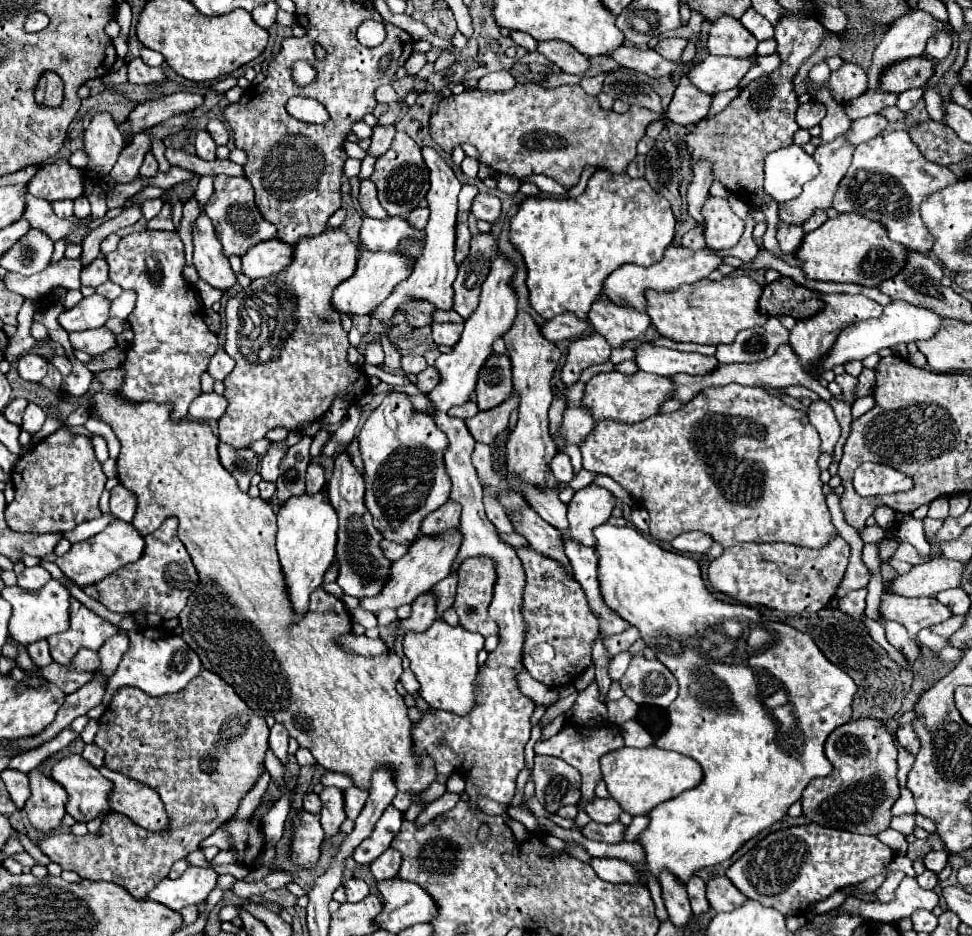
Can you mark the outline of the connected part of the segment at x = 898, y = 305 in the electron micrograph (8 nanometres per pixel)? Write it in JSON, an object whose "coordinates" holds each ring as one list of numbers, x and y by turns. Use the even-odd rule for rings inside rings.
{"coordinates":[[891,301,889,305,885,305,881,317,869,319,869,321,859,321,855,325,845,327,841,331,841,335,837,337,837,345,833,347,833,353,829,353,829,357,825,357,825,361,821,365,817,365,817,369,813,369,813,371,821,373,825,369,833,369,835,365,843,365,845,361,865,359,883,347,895,347,899,343,927,341,929,337,937,335,943,321,945,321,945,317,935,315,935,311,931,311,927,307,919,307,919,305,913,305,907,301]]}

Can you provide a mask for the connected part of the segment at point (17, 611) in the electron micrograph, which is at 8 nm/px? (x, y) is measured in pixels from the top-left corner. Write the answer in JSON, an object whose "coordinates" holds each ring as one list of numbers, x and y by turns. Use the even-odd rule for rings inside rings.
{"coordinates":[[51,579,45,587,37,591,23,591,21,587,5,587,1,597,11,603,13,613,9,619,9,635,15,641,29,645,39,639,47,639,51,635,63,633,69,627,69,591,55,579]]}

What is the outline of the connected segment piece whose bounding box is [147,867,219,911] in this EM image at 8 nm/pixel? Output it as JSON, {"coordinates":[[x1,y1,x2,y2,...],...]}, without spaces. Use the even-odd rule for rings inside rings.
{"coordinates":[[189,867,179,879,165,877,149,895,147,899,159,901,169,909,181,911,185,905,199,905,205,903,209,893,217,885,217,873,205,867]]}

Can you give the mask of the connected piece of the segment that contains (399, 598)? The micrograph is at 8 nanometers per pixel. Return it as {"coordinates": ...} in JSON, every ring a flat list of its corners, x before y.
{"coordinates":[[451,529,439,535,429,535,429,537,421,537,419,541,415,541,409,551,393,563,393,573,389,577,389,585,385,585,385,593,381,593,381,597,367,597,361,601,361,607,377,613,385,607,401,607,405,603,411,603,417,599,417,595,429,591,435,583,439,583,441,579,445,579,449,575,449,569,459,553,459,547,463,543,463,533,461,529]]}

